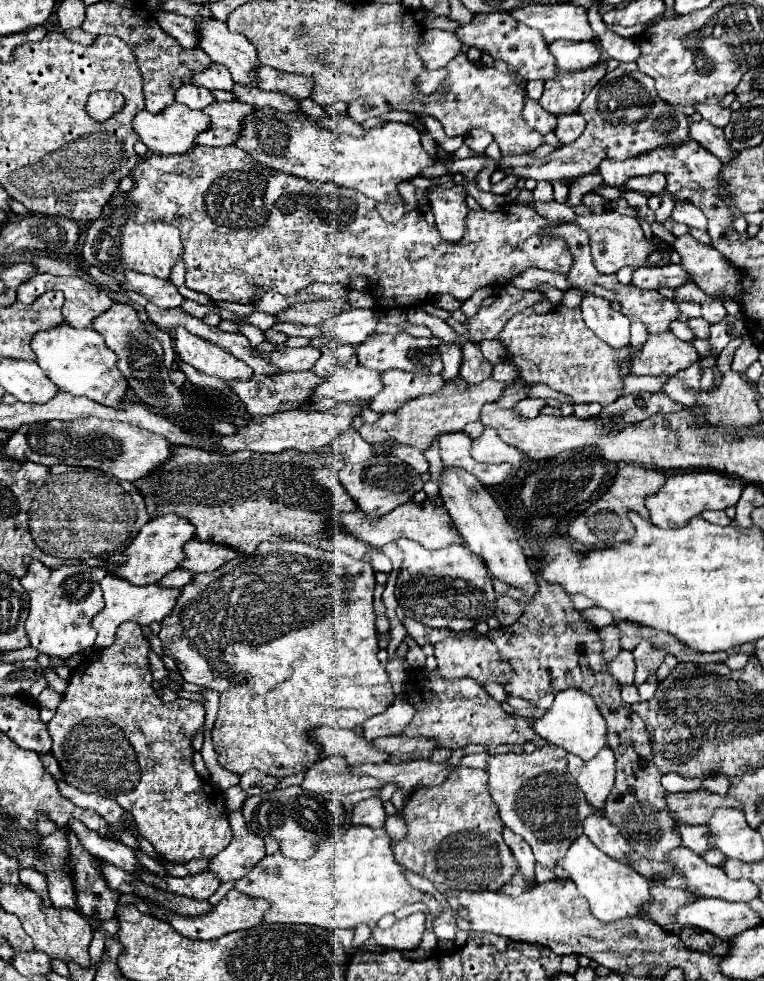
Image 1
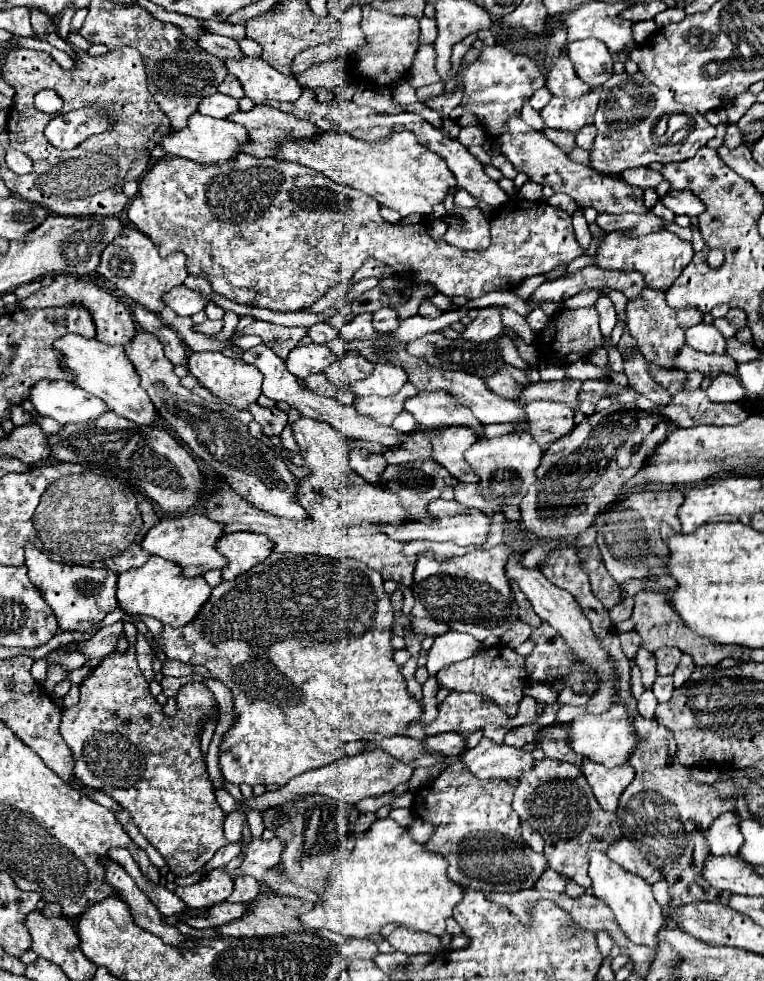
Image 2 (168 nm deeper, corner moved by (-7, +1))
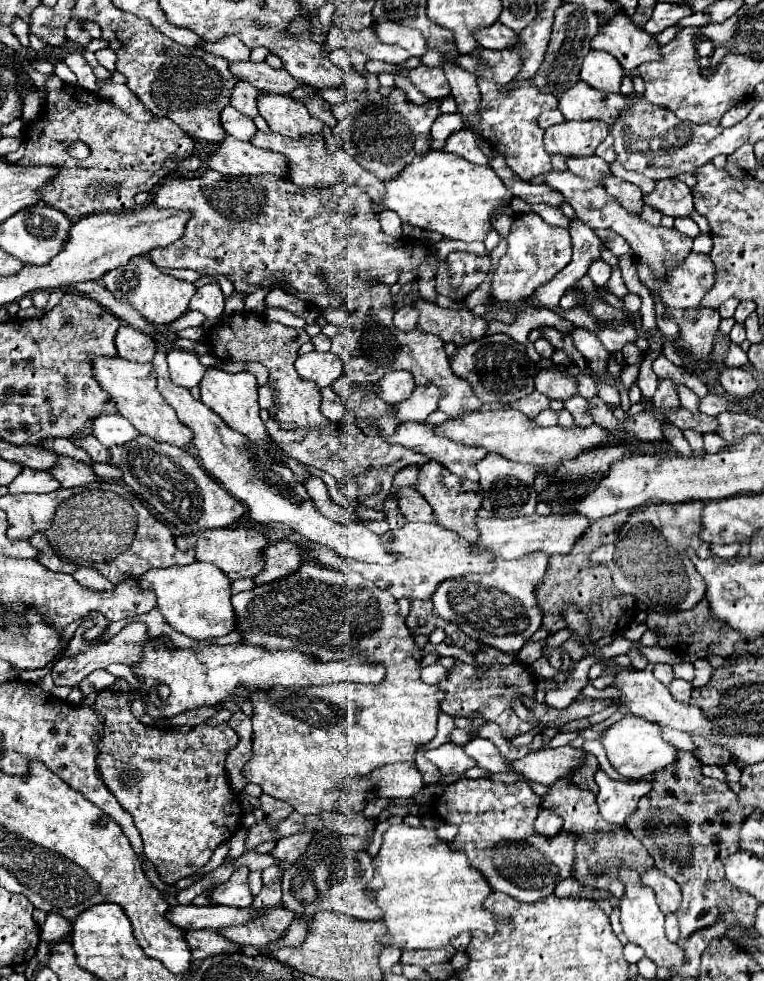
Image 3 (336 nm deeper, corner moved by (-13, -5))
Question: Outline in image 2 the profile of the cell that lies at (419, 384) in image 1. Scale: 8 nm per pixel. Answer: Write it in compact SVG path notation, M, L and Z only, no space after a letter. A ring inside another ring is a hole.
M420 391L420 395L408 399L404 407L422 427L468 427L478 439L484 437L484 425L472 415L472 411L460 407L460 403L454 403L452 395L444 395L442 391Z

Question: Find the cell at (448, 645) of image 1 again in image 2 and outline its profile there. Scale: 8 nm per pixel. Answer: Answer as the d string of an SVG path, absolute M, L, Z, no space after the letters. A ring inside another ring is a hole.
M490 647L478 651L474 657L464 659L460 663L452 663L444 667L442 671L436 673L438 687L446 687L448 691L464 691L464 693L476 693L482 699L496 703L508 717L516 717L518 713L518 703L524 697L522 683L526 687L528 675L524 671L522 679L522 667L524 667L524 657L518 655L510 647Z

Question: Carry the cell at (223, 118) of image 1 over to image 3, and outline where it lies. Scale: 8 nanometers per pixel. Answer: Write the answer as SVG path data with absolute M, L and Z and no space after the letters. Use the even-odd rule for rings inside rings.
M256 131L256 135L252 137L252 143L258 147L264 147L264 149L282 153L286 157L286 161L290 161L290 169L288 169L286 177L300 187L330 187L334 183L356 183L356 185L378 187L380 195L384 195L380 181L372 173L368 173L364 167L360 167L356 163L356 159L346 153L346 149L336 149L334 153L330 153L326 149L326 141L322 137L304 137L304 139L294 141L292 137L282 137L280 133L274 133L274 131L268 131L268 133Z

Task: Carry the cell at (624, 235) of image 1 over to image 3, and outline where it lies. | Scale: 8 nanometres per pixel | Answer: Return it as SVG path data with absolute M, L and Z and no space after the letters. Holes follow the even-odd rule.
M690 253L684 261L680 261L676 267L672 267L664 277L656 277L656 273L646 265L644 261L638 261L638 277L644 287L650 289L652 295L656 295L664 307L674 307L674 309L690 309L700 303L704 293L712 287L714 283L714 265L708 255L700 253Z

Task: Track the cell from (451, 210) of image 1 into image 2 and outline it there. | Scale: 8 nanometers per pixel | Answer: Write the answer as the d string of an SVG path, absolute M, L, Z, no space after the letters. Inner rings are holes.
M456 207L458 215L464 219L464 225L460 227L448 227L444 241L464 249L464 251L484 251L490 245L490 221L484 217L484 213L474 209L462 209Z

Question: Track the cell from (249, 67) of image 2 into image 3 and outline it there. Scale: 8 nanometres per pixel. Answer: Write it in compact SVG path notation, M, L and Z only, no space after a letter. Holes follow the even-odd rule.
M258 93L258 109L260 115L268 121L270 129L282 133L286 137L302 137L302 135L324 135L328 127L322 121L314 119L300 99L292 99L282 93Z

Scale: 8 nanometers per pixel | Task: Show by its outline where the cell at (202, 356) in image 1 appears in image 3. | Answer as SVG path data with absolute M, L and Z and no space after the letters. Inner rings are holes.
M208 367L202 381L200 381L200 395L202 403L208 405L212 411L216 411L232 429L238 429L240 433L248 435L250 441L254 441L258 447L266 449L274 461L280 461L272 451L270 451L270 437L268 431L260 419L260 405L258 405L258 383L252 373L226 373L218 367Z

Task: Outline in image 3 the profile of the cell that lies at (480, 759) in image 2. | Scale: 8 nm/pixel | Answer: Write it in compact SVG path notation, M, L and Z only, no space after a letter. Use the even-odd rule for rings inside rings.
M564 745L556 749L540 749L514 761L506 759L506 765L512 773L518 773L528 781L552 785L556 779L568 777L574 771L574 767L580 765L582 753L584 749Z

